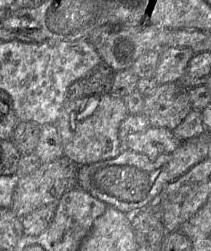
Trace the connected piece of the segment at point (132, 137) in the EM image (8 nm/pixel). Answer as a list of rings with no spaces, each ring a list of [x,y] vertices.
[[[149,127],[143,132],[128,133],[124,148],[148,157],[157,157],[176,150],[181,141],[166,128]]]

